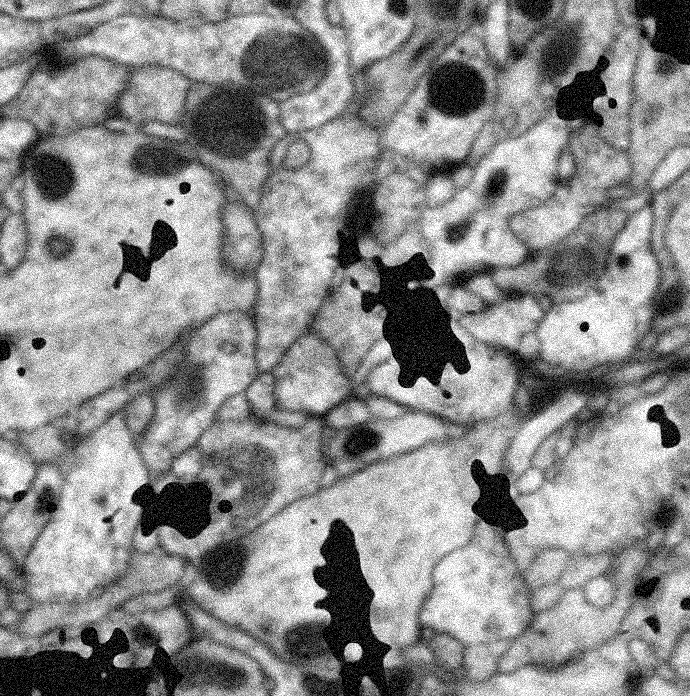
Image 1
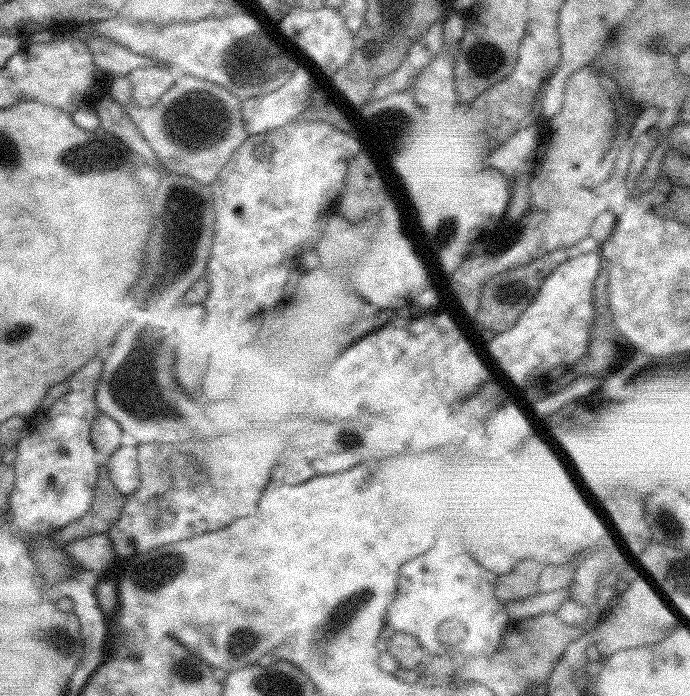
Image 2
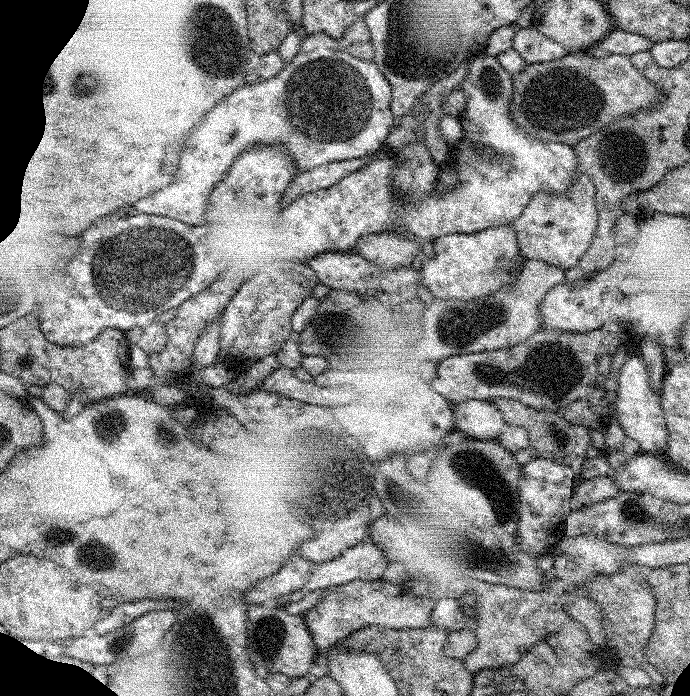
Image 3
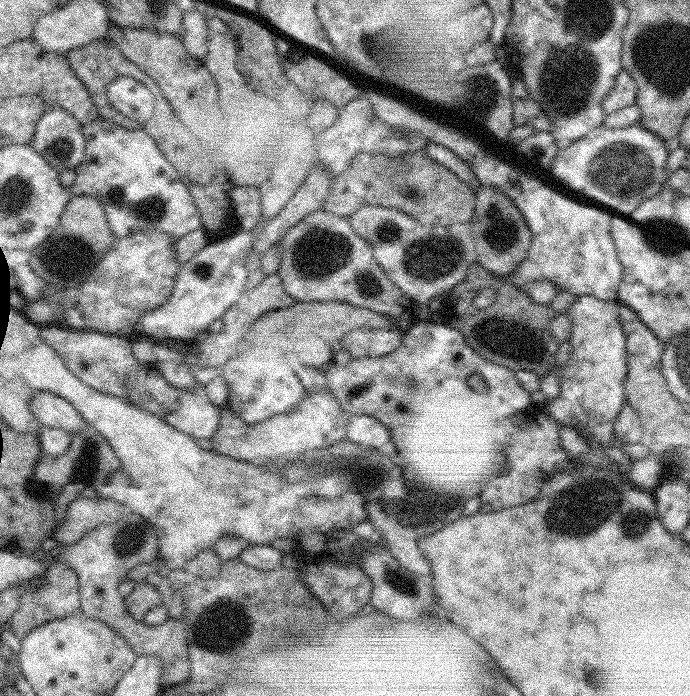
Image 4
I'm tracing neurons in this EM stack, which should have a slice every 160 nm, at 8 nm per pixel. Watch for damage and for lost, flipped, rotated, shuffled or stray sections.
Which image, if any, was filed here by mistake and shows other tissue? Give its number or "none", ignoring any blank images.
none

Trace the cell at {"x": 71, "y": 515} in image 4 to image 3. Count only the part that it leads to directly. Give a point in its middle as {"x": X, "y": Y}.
{"x": 579, "y": 607}

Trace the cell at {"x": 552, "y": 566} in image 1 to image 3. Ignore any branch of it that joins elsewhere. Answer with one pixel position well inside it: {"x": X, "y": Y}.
{"x": 433, "y": 686}

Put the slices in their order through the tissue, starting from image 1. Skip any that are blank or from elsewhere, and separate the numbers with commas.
1, 2, 3, 4

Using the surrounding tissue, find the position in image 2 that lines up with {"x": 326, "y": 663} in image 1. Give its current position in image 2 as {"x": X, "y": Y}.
{"x": 280, "y": 655}

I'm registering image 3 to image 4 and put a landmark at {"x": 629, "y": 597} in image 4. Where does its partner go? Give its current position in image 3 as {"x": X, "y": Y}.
{"x": 75, "y": 475}

